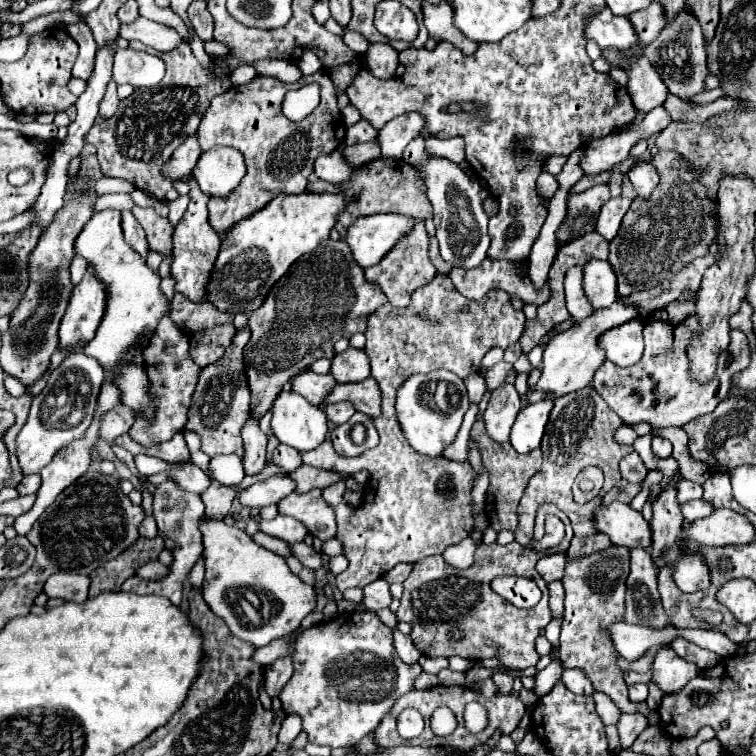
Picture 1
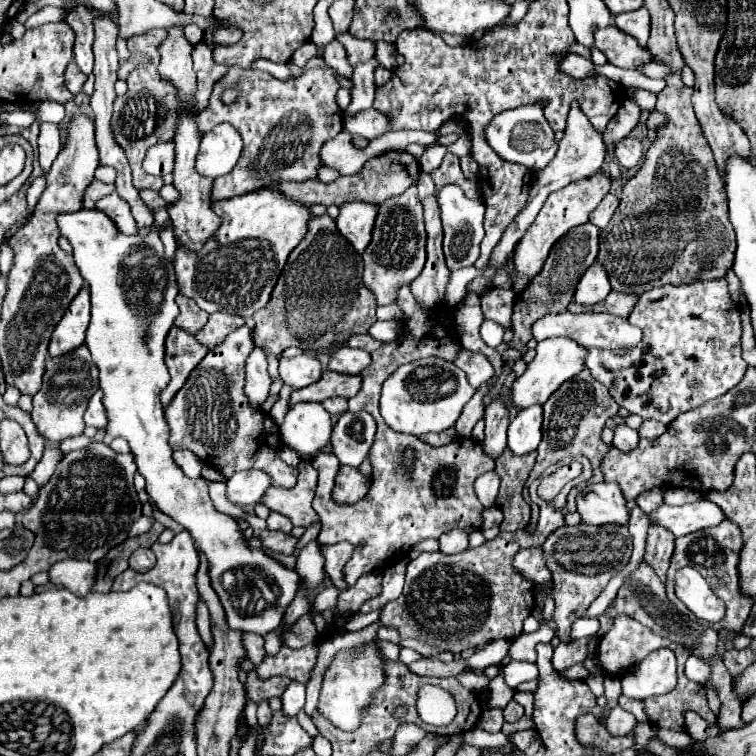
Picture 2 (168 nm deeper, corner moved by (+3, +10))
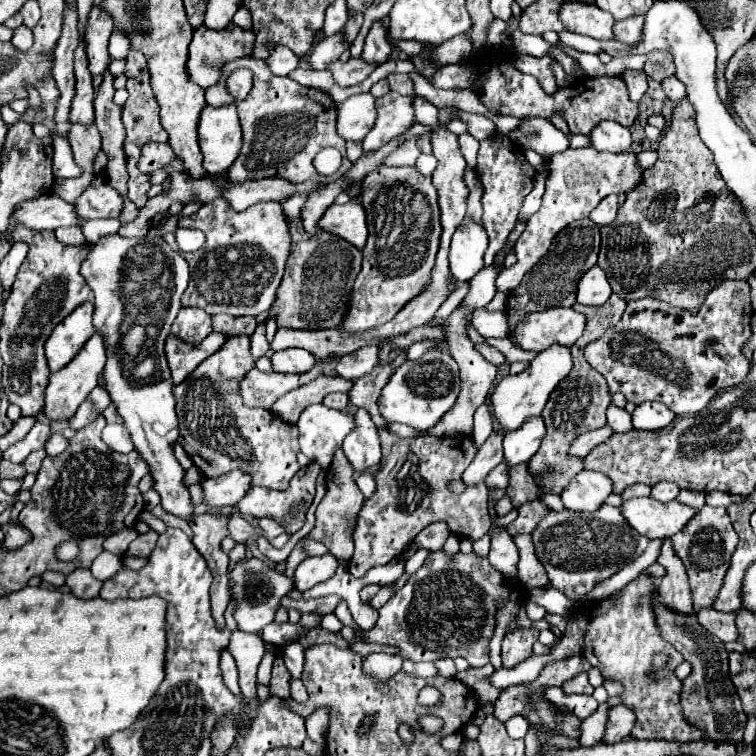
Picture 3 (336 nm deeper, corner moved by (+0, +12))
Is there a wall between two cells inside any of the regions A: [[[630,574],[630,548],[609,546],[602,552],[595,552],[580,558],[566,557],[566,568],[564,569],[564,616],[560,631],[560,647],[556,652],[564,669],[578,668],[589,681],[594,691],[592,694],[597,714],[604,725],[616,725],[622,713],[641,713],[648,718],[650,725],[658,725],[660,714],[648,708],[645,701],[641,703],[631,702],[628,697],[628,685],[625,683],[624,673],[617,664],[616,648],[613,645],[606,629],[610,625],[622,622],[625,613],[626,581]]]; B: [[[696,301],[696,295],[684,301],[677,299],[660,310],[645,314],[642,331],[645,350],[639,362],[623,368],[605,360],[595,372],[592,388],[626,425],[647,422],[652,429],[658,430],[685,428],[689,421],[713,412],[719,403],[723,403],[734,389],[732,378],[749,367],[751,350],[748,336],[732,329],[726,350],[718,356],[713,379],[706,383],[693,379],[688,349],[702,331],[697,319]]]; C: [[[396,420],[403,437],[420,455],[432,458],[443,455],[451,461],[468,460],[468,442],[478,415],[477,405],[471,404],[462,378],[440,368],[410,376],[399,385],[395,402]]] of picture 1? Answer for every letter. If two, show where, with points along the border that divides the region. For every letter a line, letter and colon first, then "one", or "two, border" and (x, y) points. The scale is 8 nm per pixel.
A: two, border (594, 691), (602, 691), (622, 712)
B: one
C: two, border (470, 403), (455, 437), (442, 451), (443, 454)

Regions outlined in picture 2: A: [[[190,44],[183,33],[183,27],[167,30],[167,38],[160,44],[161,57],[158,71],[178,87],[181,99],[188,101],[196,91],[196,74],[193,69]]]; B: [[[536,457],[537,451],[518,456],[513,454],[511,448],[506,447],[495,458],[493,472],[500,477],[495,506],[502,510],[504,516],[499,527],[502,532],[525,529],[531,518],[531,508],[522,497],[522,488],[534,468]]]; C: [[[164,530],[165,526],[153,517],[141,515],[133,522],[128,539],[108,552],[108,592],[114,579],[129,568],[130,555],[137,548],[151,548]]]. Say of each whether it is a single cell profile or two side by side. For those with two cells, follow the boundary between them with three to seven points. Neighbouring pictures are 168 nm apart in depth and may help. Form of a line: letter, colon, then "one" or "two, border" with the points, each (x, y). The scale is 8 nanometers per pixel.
A: one
B: one
C: two, border (155, 522), (147, 531), (140, 535), (129, 537)

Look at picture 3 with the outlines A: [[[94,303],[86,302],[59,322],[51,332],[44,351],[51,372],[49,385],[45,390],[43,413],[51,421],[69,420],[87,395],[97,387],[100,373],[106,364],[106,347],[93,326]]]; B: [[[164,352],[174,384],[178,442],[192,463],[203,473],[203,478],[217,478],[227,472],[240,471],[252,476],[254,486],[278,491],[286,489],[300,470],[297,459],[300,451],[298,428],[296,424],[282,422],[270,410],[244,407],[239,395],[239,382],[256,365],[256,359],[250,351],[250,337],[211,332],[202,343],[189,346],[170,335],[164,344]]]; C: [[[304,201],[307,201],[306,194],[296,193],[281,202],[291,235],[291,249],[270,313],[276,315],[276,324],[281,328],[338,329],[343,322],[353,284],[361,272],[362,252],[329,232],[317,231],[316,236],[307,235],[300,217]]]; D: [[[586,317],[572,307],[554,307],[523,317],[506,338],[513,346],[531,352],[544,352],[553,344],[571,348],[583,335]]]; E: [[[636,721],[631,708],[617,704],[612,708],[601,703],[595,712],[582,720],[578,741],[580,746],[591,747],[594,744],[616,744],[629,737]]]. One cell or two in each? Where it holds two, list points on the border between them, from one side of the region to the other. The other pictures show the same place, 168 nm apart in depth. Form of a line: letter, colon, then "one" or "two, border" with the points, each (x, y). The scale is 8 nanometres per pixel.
A: two, border (95, 331), (63, 367), (51, 373)
B: two, border (230, 336), (217, 351), (201, 361), (181, 381), (174, 385)
C: one
D: one
E: two, border (608, 706), (606, 721), (603, 725), (602, 742)

